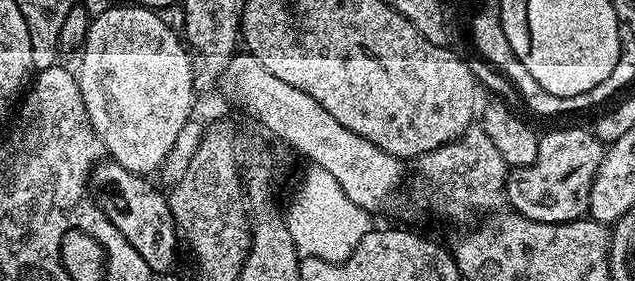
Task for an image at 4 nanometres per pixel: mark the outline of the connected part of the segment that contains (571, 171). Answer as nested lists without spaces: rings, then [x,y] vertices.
[[[559,127],[539,135],[539,156],[533,165],[514,168],[505,179],[505,197],[512,212],[542,223],[568,223],[584,218],[591,205],[593,177],[603,160],[604,144],[583,127]]]

